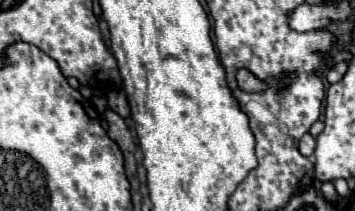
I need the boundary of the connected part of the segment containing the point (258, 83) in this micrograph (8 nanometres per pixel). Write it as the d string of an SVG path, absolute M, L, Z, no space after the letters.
M240 70L238 72L238 86L246 92L262 92L266 88L266 84L262 80L258 80L252 72L248 70Z

